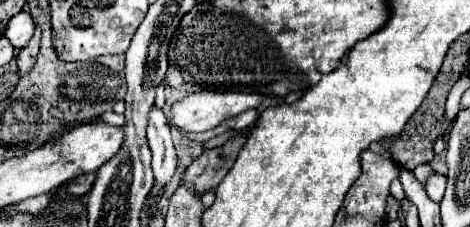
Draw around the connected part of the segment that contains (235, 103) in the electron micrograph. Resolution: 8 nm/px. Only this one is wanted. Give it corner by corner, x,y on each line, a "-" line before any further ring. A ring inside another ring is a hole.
243,92
189,94
173,104
171,124
187,132
215,130
225,120
231,120
249,108
259,108
267,100
273,98
267,94
263,96
263,94
243,94

